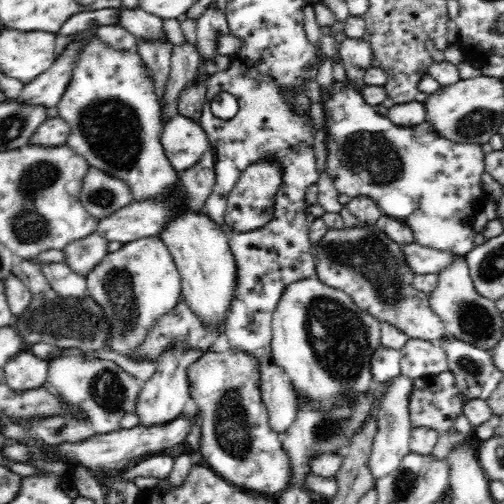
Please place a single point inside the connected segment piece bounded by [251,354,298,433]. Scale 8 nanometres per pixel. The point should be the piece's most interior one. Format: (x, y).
(276, 390)

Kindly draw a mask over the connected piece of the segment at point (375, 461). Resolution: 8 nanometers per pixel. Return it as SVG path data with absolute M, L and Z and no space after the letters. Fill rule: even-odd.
M399 375L391 381L388 381L388 392L386 400L382 402L378 410L378 432L374 436L374 442L369 458L369 469L373 476L384 478L386 475L394 472L407 454L410 454L410 421L407 411L407 398L410 394L412 379Z

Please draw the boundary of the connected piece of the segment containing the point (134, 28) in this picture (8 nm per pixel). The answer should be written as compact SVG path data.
M117 7L116 25L125 28L138 39L165 40L166 33L162 29L162 19L138 7Z

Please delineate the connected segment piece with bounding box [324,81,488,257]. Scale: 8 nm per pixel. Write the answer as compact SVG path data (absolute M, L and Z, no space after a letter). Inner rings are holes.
M335 83L324 115L325 124L330 129L325 169L334 179L336 189L351 198L368 196L374 199L383 215L405 222L414 231L418 244L465 257L476 246L474 240L477 233L473 223L488 198L482 184L482 176L486 172L486 155L481 146L453 142L441 136L427 121L411 127L393 124L392 120L378 116L352 83Z

